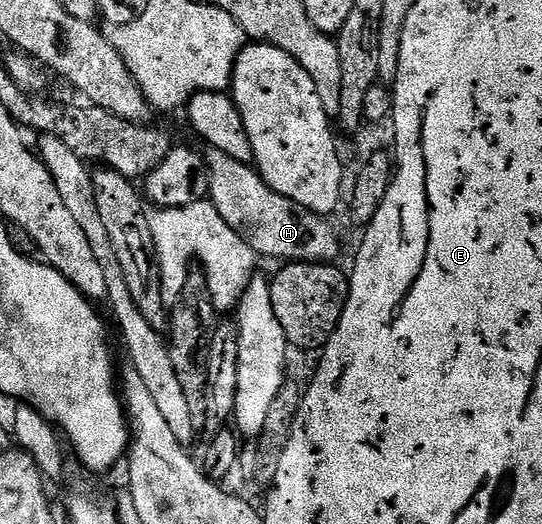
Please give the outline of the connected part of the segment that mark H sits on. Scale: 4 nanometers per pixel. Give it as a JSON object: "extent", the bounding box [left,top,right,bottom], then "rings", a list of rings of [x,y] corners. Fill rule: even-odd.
{"extent":[205,150,339,263],"rings":[[[208,150],[205,155],[207,165],[207,180],[209,181],[209,201],[217,209],[217,213],[221,213],[221,217],[225,217],[225,225],[229,225],[229,229],[233,229],[233,233],[237,233],[237,237],[241,237],[245,242],[255,250],[256,256],[272,255],[275,259],[283,259],[279,261],[298,261],[301,263],[331,263],[339,255],[339,235],[333,228],[327,224],[328,220],[324,216],[317,215],[313,211],[306,211],[304,207],[297,207],[290,199],[281,197],[277,192],[268,185],[264,179],[259,176],[259,172],[255,170],[251,163],[242,163],[241,161],[233,161],[233,157],[225,157],[225,153],[220,151]]]}

